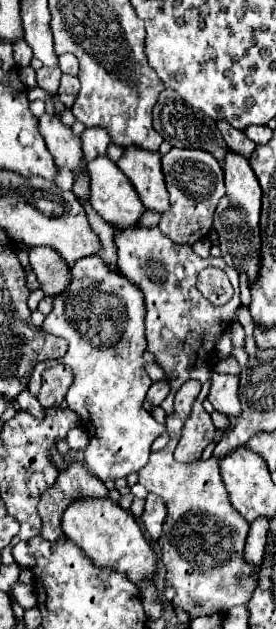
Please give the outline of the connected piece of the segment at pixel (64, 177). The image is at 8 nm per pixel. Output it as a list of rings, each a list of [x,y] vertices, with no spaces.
[[[58,168],[58,178],[54,180],[60,190],[72,190],[74,186],[74,174],[66,172],[66,168]]]

